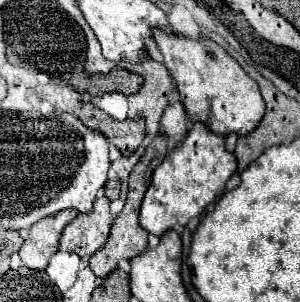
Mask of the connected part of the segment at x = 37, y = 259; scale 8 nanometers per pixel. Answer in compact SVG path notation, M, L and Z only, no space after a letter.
M64 210L36 222L20 248L22 262L32 270L44 270L50 258L58 252L58 240L62 230L76 218L76 214L78 212L74 210Z

